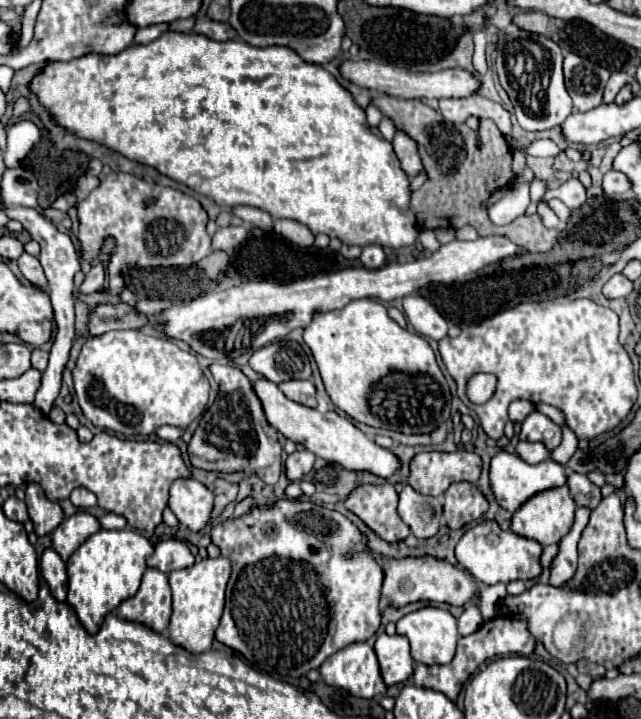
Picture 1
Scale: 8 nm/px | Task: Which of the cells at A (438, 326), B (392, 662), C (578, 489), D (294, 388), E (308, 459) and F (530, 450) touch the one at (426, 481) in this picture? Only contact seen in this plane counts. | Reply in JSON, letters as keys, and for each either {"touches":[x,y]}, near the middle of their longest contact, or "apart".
{"A":"apart","B":"apart","C":"apart","D":"apart","E":"apart","F":"apart"}

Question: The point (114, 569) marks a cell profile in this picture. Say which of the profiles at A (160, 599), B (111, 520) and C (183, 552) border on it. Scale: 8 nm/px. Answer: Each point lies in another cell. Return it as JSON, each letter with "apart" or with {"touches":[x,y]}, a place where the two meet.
{"A":{"touches":[131,595]},"B":{"touches":[115,529]},"C":{"touches":[148,556]}}

